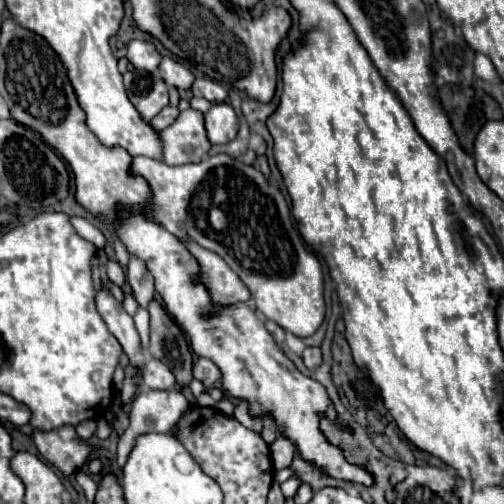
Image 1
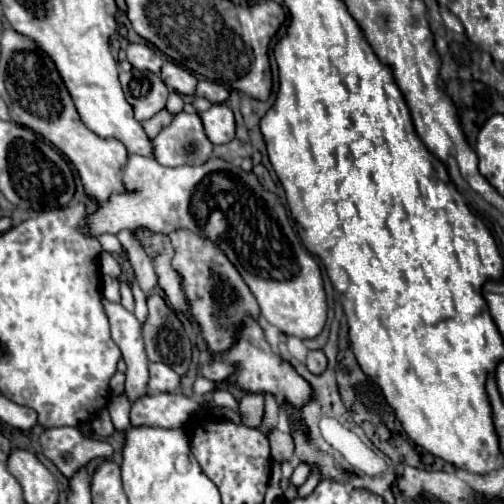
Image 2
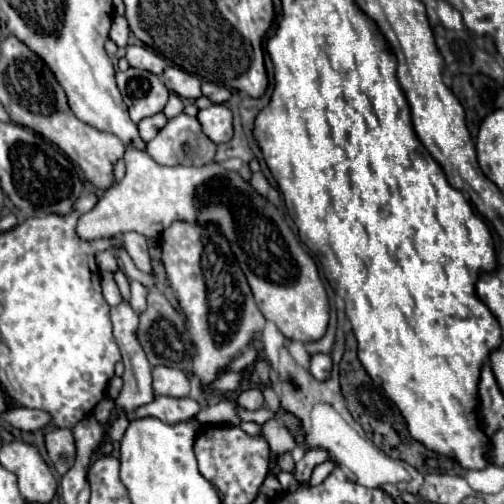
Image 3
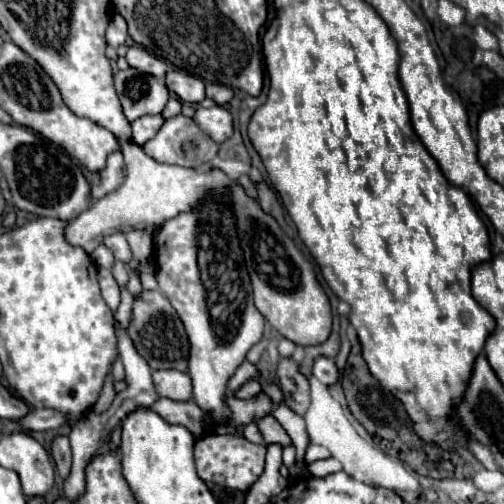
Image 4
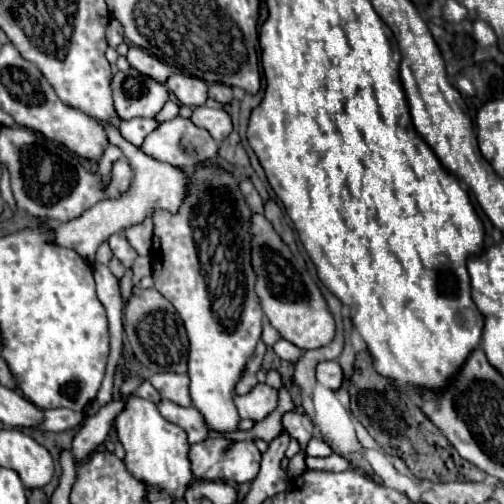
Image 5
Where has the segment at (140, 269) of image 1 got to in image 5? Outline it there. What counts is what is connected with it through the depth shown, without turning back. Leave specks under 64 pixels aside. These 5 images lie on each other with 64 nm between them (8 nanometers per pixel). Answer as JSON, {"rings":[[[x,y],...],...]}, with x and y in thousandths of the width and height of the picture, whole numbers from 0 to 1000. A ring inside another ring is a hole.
{"rings":[[[286,437],[286,444],[274,444],[274,448],[262,448],[262,452],[246,456],[246,468],[254,472],[258,488],[274,504],[298,504],[298,492],[302,492],[302,437]]]}

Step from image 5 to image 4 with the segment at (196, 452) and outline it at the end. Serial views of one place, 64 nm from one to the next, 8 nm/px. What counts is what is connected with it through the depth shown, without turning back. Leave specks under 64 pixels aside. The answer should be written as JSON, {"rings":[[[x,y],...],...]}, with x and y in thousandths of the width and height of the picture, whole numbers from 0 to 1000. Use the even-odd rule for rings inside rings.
{"rings":[[[468,853],[468,861],[409,857],[385,881],[385,913],[389,913],[393,944],[405,956],[421,956],[421,960],[444,968],[456,980],[472,980],[472,976],[492,976],[496,972],[496,964],[524,937],[524,909],[528,909],[528,885],[488,873],[480,853]]]}

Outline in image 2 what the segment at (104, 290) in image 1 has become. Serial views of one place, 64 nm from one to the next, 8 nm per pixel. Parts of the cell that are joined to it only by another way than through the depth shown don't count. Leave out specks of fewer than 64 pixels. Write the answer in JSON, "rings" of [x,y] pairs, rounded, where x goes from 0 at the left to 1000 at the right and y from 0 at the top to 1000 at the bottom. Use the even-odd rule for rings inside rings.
{"rings":[[[202,591],[206,619],[218,635],[218,659],[226,679],[238,687],[242,706],[250,714],[250,782],[258,794],[278,790],[290,778],[294,762],[294,710],[286,698],[282,651],[262,619],[254,619],[242,603],[214,599]]]}

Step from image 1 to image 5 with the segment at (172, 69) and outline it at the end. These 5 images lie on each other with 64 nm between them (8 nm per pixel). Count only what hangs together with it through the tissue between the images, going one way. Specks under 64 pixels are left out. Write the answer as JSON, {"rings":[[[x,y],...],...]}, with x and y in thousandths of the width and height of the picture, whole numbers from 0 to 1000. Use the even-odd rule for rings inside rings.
{"rings":[[[361,143],[341,147],[329,159],[329,175],[341,179],[349,187],[349,194],[369,210],[401,210],[409,202],[409,194],[413,194],[409,163],[397,159],[397,155],[361,147]]]}

